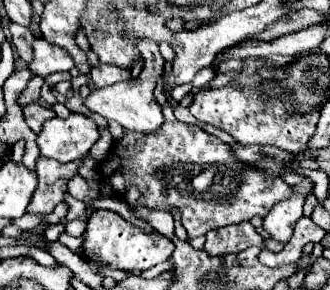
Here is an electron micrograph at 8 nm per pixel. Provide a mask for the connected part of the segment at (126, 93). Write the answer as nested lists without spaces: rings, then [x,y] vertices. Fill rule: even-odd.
[[[138,39],[136,41],[142,58],[145,61],[142,73],[136,79],[128,79],[128,81],[120,81],[114,83],[112,87],[102,87],[102,89],[92,89],[90,95],[84,99],[84,105],[92,111],[102,115],[104,119],[114,119],[118,121],[126,131],[138,131],[138,133],[148,133],[148,131],[156,131],[160,129],[160,125],[164,123],[164,115],[162,115],[162,107],[158,107],[156,99],[154,99],[154,87],[158,77],[162,75],[162,65],[164,59],[158,51],[158,43],[150,41],[150,39]]]

